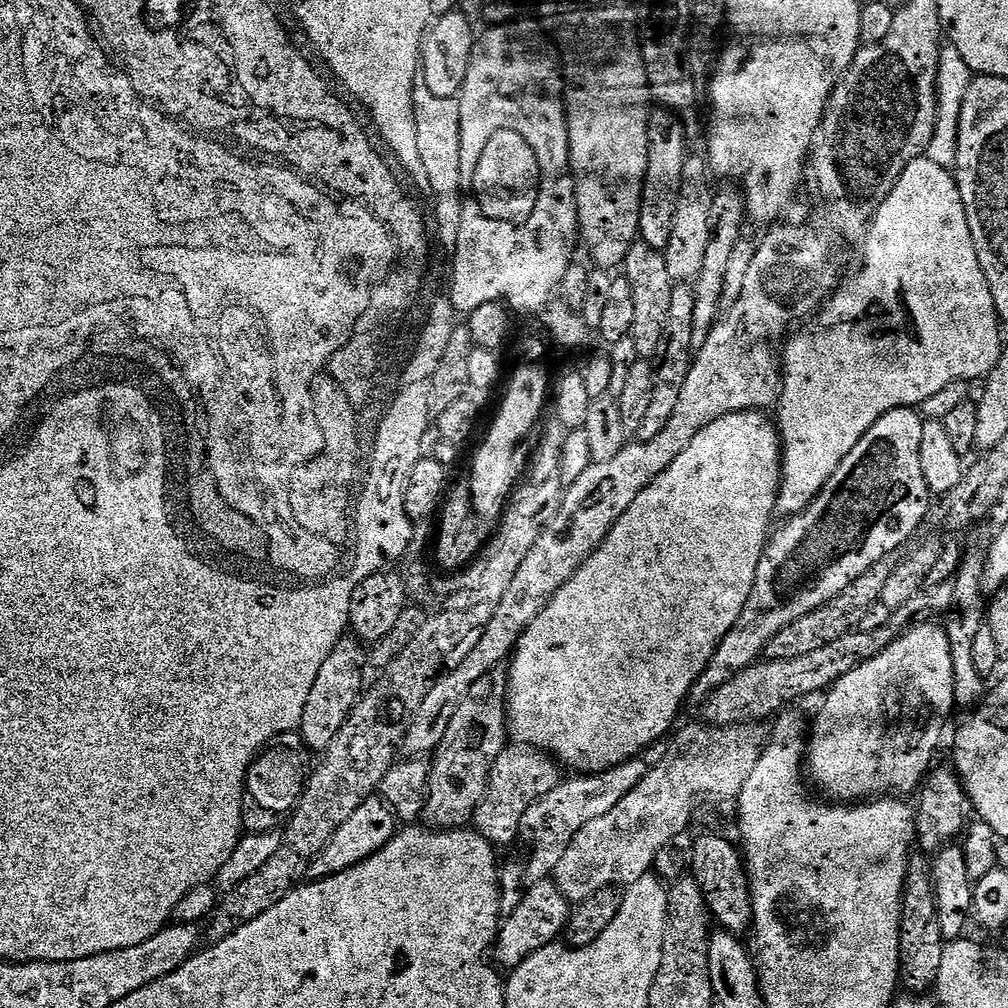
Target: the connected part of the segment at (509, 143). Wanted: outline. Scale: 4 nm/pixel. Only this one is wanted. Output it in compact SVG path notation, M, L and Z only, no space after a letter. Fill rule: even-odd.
M512 132L492 134L490 140L482 145L482 167L476 175L476 190L480 192L486 214L504 220L524 220L534 206L536 176L534 154L522 138ZM516 171L525 172L525 176L519 176Z

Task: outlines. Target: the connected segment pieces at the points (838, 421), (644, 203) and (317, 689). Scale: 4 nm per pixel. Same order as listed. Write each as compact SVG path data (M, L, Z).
M925 155L912 160L898 178L894 190L890 190L888 197L876 212L872 223L866 233L868 241L864 244L864 265L860 273L853 280L845 279L840 287L827 301L828 332L812 332L809 336L796 336L788 345L782 348L782 379L780 381L780 399L774 405L774 423L776 431L780 433L782 455L780 458L780 492L776 496L776 512L781 517L795 516L811 502L830 482L830 474L842 466L842 458L858 446L858 442L890 410L895 408L916 408L920 406L925 397L937 394L938 390L947 386L954 380L979 381L987 377L988 373L998 362L1000 357L1001 341L996 341L996 328L998 317L994 298L990 294L990 286L986 282L986 274L978 262L978 250L974 250L974 238L970 234L970 226L966 222L966 206L962 206L962 194L956 185L956 177L951 171L942 169L937 163L927 159Z
M656 106L648 113L649 120L649 158L646 163L646 174L642 194L640 195L640 213L638 214L639 239L645 244L663 249L670 242L670 230L674 226L674 210L678 210L678 190L682 190L682 166L684 157L689 155L690 141L684 134L683 119L667 108Z
M343 635L323 663L318 678L314 678L306 710L302 710L302 722L298 731L309 753L327 752L330 742L338 738L338 730L342 730L342 726L350 718L354 706L365 691L364 671L369 671L369 668L369 649L355 635Z

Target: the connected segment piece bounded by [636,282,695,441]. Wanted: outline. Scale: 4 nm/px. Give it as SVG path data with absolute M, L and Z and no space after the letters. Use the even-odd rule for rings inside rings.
M686 282L677 283L671 292L669 317L666 318L666 328L663 330L662 342L659 344L659 354L654 360L654 380L652 402L647 410L638 432L639 441L649 441L666 426L678 406L678 394L685 385L686 374L689 373L693 353L693 318L695 289Z

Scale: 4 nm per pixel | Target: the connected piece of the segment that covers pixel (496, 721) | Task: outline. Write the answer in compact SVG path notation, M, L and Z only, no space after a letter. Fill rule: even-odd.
M504 670L478 678L478 682L470 686L470 694L462 698L462 706L454 713L446 735L430 756L428 797L422 817L429 829L460 830L473 823L479 803L487 794L491 767L510 740L507 703L508 674Z

